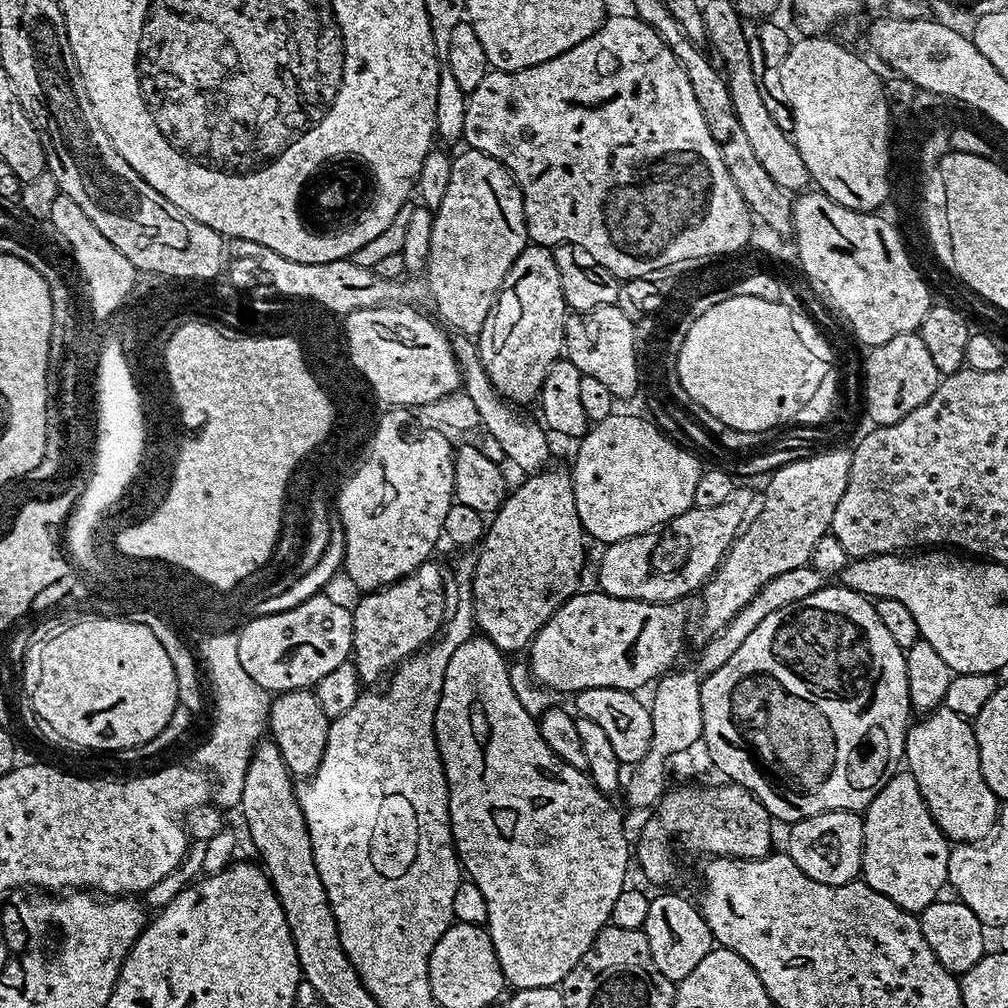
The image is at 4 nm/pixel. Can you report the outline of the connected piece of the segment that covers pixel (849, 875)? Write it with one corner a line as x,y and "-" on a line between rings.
830,810
822,814
814,814
810,818
802,818
791,825
788,832
788,848
786,854
814,882
826,882
830,886
842,886
853,883
861,875
864,862
864,817
858,812
846,810

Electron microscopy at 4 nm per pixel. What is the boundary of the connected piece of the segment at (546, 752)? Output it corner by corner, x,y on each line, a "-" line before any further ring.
473,634
469,640
462,642
454,650
454,654
450,654
450,662
446,662
446,674
442,678
442,694
438,702
438,710
436,711
436,745
440,751
440,761
444,767
446,774
446,782
448,783
448,809
450,810
450,822
452,823
452,843
456,846
456,855
460,857
460,863
463,871
466,873
467,879
476,883
478,890
482,890
482,895
486,898
486,910
488,911
487,929
490,938
494,942
494,950
498,954
498,962
500,969
504,975
505,981
513,989
517,988
554,988
557,987
564,979
566,974
570,974
570,970
574,970
574,966
578,962
578,958
582,958
582,954
586,954
586,950
590,950
590,946
594,942
597,934
604,929
605,924
612,919
612,911
614,910
614,902
618,898
618,894
622,894
622,890
626,887
624,880
628,876
628,860
630,864
630,840
628,844
628,836
624,833
624,820
620,817
620,812
611,804
609,797
601,792
595,784
592,783
587,771
575,768
566,763
562,758
558,758
554,754
554,750
550,750
550,746
546,746
546,742
540,733
540,726
535,715
528,713
526,705
520,701
520,696
516,693
516,688
512,685
512,676
508,673
508,664
505,653
500,651
498,646
494,646
494,642
490,642
483,634

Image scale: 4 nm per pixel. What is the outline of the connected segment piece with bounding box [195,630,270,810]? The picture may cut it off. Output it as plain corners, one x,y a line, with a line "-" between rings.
213,631
204,637
206,638
200,644
200,652
198,648
198,656
206,669
207,683
208,680
212,683
210,700
211,703
212,700
216,703
216,721
212,724
208,741
197,750
195,763
210,773
214,781
215,803
221,809
229,810
228,808
235,809
240,803
252,753
257,744
261,743
263,736
260,735
265,735
270,693
258,686
258,682
250,678
250,674
246,674
246,669
238,659
238,635
235,631

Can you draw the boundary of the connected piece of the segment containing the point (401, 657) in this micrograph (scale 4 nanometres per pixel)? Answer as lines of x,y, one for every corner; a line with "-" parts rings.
435,562
418,566
396,584
388,584
359,598
356,608
351,609
352,650
357,674
368,686
375,685
372,684
375,680
383,681
389,670
437,639
446,620
444,576

